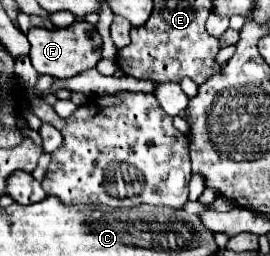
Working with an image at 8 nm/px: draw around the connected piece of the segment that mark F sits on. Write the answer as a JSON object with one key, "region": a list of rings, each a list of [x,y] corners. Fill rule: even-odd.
{"region":[[[75,21],[73,25],[61,29],[45,29],[45,27],[33,27],[27,33],[27,39],[31,43],[31,63],[37,73],[41,75],[53,75],[59,79],[69,79],[85,69],[91,69],[101,59],[101,37],[97,29],[87,21]]]}

